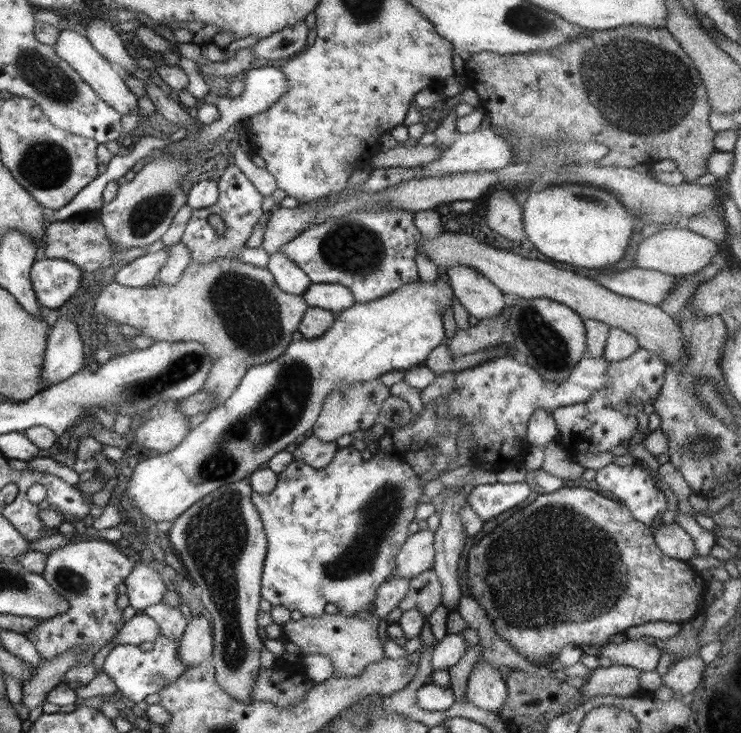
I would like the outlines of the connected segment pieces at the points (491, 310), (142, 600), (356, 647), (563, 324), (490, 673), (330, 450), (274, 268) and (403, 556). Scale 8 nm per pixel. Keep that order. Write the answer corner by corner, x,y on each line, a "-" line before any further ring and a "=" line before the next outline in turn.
452,265
447,271
453,296
477,319
497,317
506,306
504,293
472,267
=
140,561
132,565
124,583
127,586
130,606
136,610
144,610
160,603
166,592
166,584
160,573
=
373,611
362,614
366,615
365,619
360,619
357,615
340,616
328,613
319,618
303,616
298,621
290,619
282,626
282,634
288,641
300,647
301,657
316,653
328,655
335,666
334,677
354,678
360,676
366,666
385,657
382,642
376,631
380,617
=
542,297
518,298
512,307
508,324
514,334
517,350
526,354
526,362
547,382
563,382
572,369
587,355
587,330
584,319
565,304
=
476,661
468,679
468,702
498,714
507,697
507,685
497,668
486,661
=
311,434
304,437
303,444
298,444
293,452
293,458
303,464
321,470
332,463
338,446
335,442
321,442
=
269,255
267,269
274,275
276,284
288,294
302,296
310,286
309,276
286,255
=
429,529
410,534
400,553
396,555
393,574
411,580
414,576
432,569
435,563
434,540
435,533

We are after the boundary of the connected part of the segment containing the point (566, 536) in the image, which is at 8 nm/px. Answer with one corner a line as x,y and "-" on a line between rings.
561,487
552,493
542,493
534,499
530,505
521,511
514,513
494,531
484,536
481,541
474,544
468,555
467,584
472,592
472,597
487,612
493,622
497,634
504,637
510,644
516,647
516,653
526,656
535,662
543,662
544,665
556,657
562,647
566,645
608,644
608,640
614,634
624,634
631,626
640,626
647,622
673,622
683,623
688,621
703,608
703,594
706,592
706,584
699,572
690,567
689,562
670,558
664,555
658,546
649,527
638,522
632,513
624,505
604,497
597,491
586,487

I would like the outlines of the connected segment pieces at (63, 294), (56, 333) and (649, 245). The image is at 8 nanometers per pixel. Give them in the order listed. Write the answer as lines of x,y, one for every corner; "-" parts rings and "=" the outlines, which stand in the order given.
44,258
34,261
30,276
38,302
60,309
78,292
82,270
69,260
=
62,315
49,330
44,351
44,362
42,363
41,380
49,387
58,384
80,371
84,360
84,343
82,342
78,325
72,321
72,317
=
679,225
665,228
639,243
635,253
635,266
656,270
672,276
687,276
698,273
718,253
717,243

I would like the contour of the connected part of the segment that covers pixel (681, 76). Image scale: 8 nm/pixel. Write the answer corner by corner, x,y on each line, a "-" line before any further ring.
624,25
605,31
586,31
579,37
558,45
554,50
546,52
530,52
530,54
508,54
498,55
492,52
480,52
470,56
470,60
464,62
464,75
470,80
468,87
478,93
480,106
488,111
491,116
491,124
494,127
500,127
505,131
512,131
518,138
518,155
523,160
537,149
538,145
553,145
558,141
594,141
606,145
612,150
612,164
599,164
600,166
612,166
618,168
631,168
636,164
647,164
652,166
661,160
673,160
677,162
677,169
683,174
684,182
693,182
699,176
707,173
708,159
715,153
714,137
715,132
710,128
709,114
711,113
711,104
707,93
707,88
703,85
703,80
694,62
684,53
682,46
670,34
665,27
644,27
642,25

